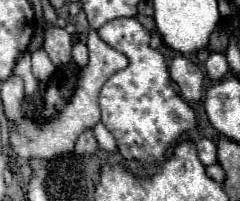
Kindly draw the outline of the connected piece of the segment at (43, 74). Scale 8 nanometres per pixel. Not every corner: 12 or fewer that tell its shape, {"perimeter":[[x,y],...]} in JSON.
{"perimeter":[[46,51],[32,53],[32,73],[48,81],[56,71]]}

